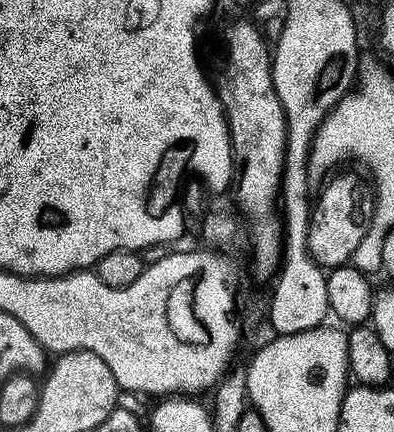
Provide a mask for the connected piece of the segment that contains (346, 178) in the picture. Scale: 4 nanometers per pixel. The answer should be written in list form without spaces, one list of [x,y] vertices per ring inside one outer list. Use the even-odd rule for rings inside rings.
[[[337,170],[323,184],[325,187],[321,189],[320,196],[315,196],[312,205],[306,245],[313,261],[325,269],[345,266],[366,237],[372,222],[374,188],[371,182],[359,170],[344,170]]]

